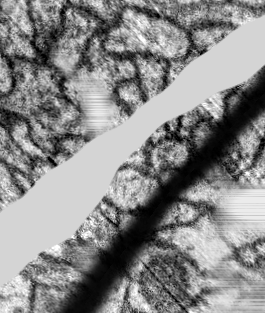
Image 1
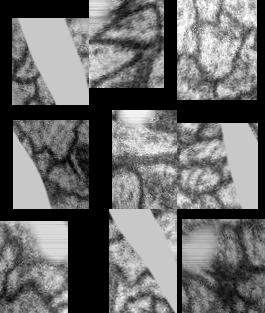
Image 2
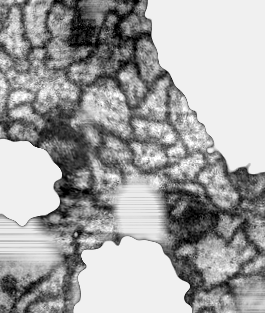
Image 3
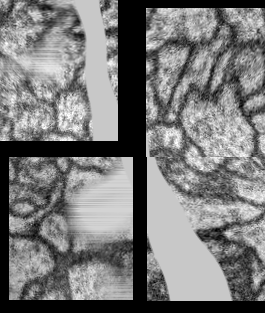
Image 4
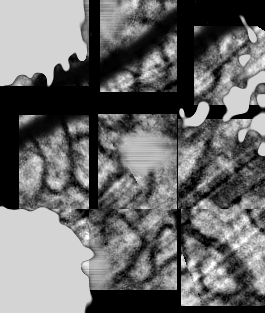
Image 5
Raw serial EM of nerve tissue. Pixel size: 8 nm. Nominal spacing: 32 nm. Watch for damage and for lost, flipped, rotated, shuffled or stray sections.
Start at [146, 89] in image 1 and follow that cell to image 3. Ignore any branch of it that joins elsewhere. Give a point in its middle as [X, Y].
[152, 58]

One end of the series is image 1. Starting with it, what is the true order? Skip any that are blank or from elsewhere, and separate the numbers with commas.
1, 4, 2, 5, 3

